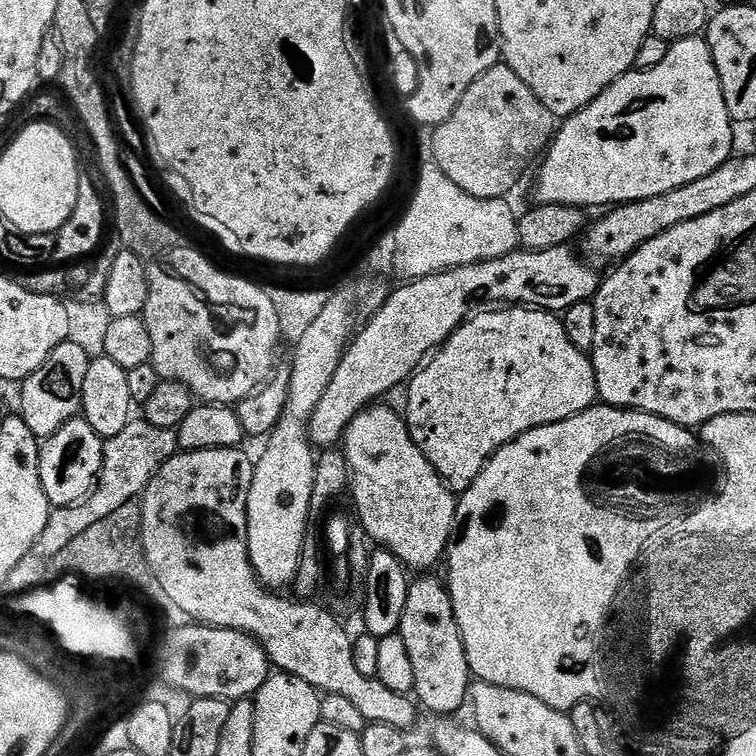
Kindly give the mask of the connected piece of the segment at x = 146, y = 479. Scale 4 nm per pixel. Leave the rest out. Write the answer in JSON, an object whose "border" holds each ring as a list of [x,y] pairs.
{"border":[[[143,418],[128,421],[126,430],[117,436],[109,436],[104,441],[104,465],[100,471],[98,493],[104,500],[112,496],[111,507],[118,509],[124,504],[135,501],[147,488],[158,469],[177,455],[176,429],[150,426]]]}

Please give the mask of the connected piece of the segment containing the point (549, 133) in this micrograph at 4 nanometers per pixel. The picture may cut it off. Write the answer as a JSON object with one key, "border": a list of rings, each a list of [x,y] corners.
{"border":[[[501,62],[486,70],[486,74],[478,77],[470,86],[470,90],[462,94],[462,102],[458,102],[454,114],[450,114],[446,122],[435,125],[430,136],[430,156],[443,174],[466,194],[480,199],[502,199],[507,197],[508,191],[519,182],[520,175],[528,168],[528,163],[532,159],[535,161],[547,149],[557,131],[557,117],[552,116],[550,110],[542,106],[542,102],[538,102],[534,90],[530,90],[530,86],[526,86],[526,82],[522,82],[522,78],[514,74],[514,70],[510,70],[507,64]]]}

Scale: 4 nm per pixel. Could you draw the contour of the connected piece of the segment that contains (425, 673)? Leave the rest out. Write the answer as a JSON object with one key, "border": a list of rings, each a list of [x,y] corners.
{"border":[[[424,574],[421,580],[413,579],[406,594],[406,610],[402,613],[402,622],[398,635],[406,642],[406,650],[410,653],[410,663],[414,666],[414,696],[421,705],[425,704],[436,714],[456,714],[460,707],[465,707],[470,696],[470,673],[468,659],[462,642],[462,634],[458,630],[458,622],[452,605],[452,595],[448,592],[443,579],[435,580],[432,574]]]}

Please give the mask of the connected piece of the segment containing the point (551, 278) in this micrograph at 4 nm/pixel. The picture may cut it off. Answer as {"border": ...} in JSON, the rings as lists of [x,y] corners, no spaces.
{"border":[[[565,246],[537,252],[517,250],[504,257],[401,283],[392,289],[387,302],[367,317],[368,325],[351,337],[338,370],[334,370],[334,378],[330,378],[330,386],[326,386],[326,394],[314,406],[314,414],[306,426],[308,439],[317,449],[335,449],[341,443],[344,429],[359,412],[399,384],[407,385],[430,353],[449,340],[470,313],[481,306],[524,305],[563,314],[578,302],[591,301],[600,288],[601,277],[593,265],[570,249]]]}

